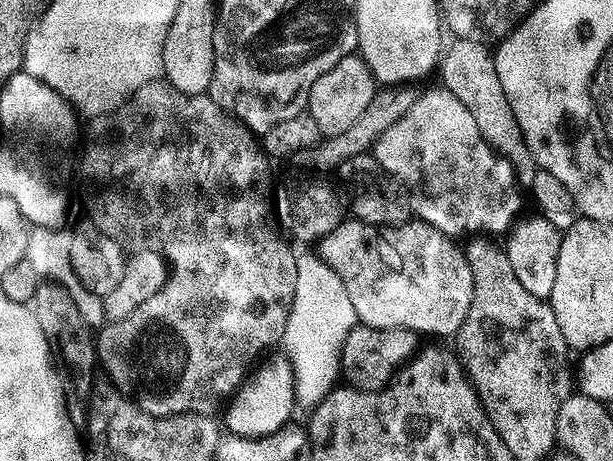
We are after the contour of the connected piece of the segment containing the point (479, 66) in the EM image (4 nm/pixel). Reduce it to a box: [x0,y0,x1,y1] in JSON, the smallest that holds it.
[438,38,538,184]

